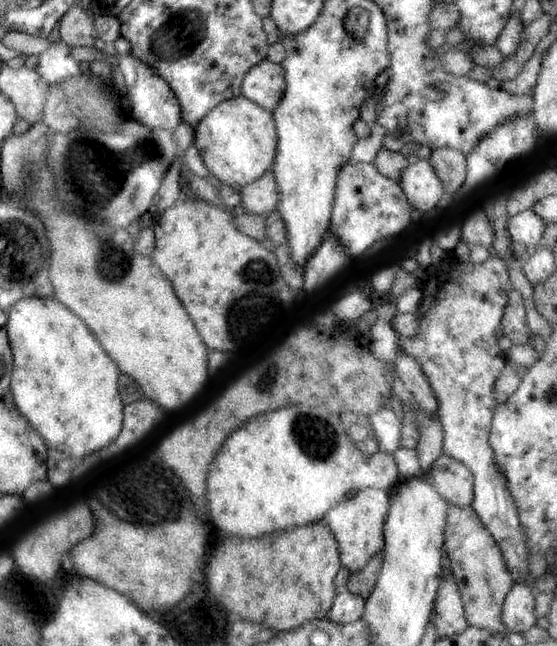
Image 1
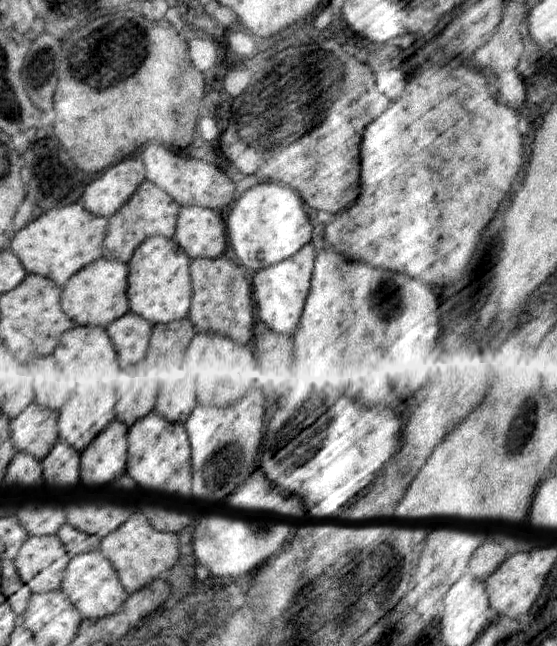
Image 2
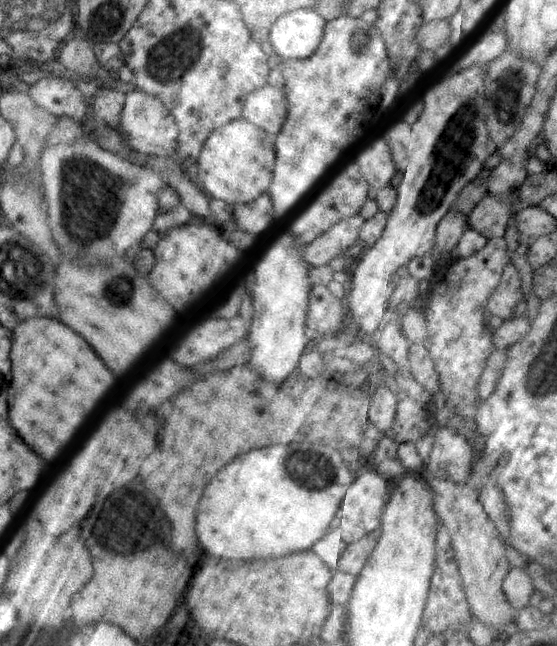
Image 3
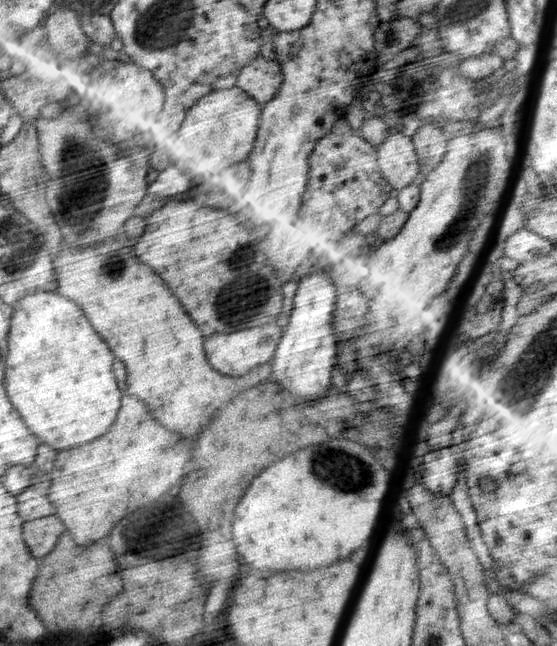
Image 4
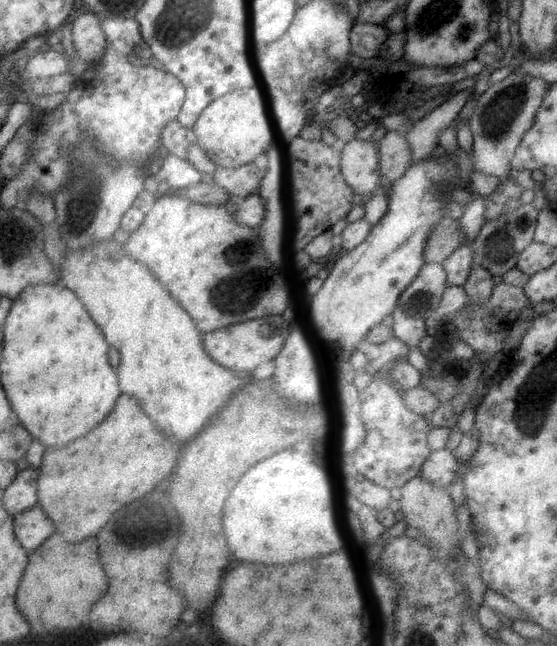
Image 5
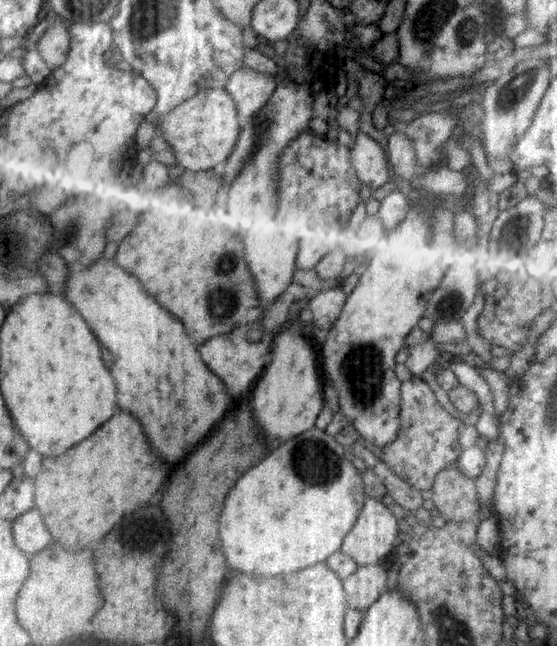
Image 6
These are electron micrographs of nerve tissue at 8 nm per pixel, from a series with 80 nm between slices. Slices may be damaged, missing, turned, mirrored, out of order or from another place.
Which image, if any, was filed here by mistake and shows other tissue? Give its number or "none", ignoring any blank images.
2

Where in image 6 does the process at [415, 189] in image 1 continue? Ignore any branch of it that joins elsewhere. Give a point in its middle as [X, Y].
[369, 162]

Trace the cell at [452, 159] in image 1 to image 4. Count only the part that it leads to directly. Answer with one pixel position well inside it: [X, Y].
[429, 141]

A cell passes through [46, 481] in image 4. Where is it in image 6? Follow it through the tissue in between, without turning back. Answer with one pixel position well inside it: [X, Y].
[19, 497]

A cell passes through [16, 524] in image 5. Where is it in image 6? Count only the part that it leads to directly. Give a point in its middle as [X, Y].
[30, 533]

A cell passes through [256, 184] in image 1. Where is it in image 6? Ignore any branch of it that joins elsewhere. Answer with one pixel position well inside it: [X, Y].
[204, 186]

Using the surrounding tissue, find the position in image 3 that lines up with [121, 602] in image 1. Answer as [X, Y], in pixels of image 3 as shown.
[119, 630]

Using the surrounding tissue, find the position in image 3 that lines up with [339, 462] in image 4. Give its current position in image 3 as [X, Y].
[301, 460]

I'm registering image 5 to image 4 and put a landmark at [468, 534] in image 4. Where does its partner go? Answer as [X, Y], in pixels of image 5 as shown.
[466, 540]

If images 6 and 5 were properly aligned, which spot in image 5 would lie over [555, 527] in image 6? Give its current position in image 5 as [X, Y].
[529, 528]

